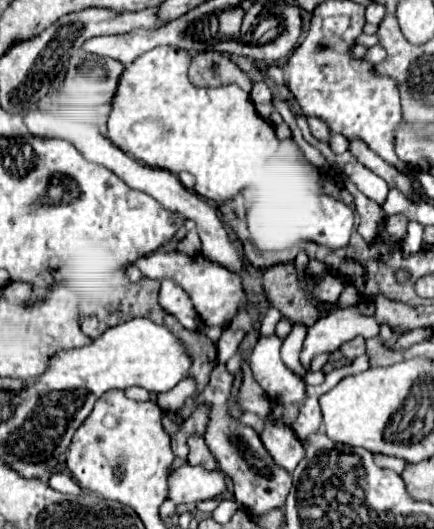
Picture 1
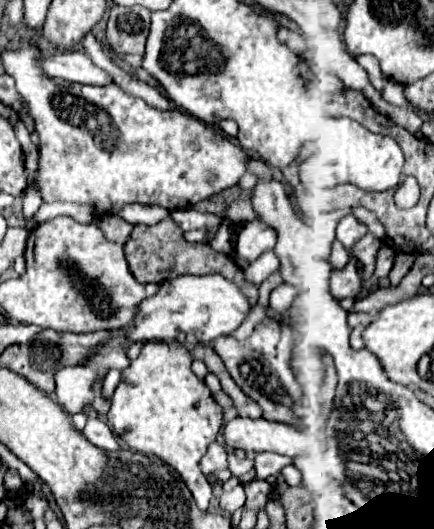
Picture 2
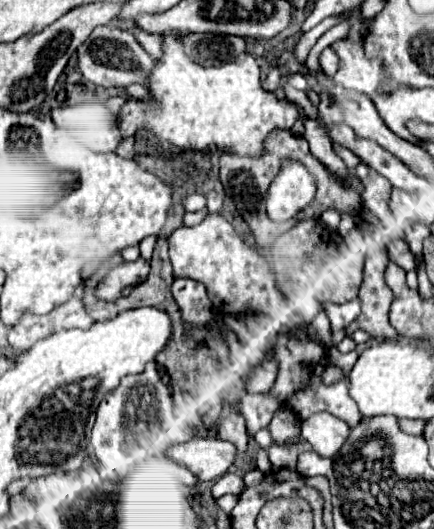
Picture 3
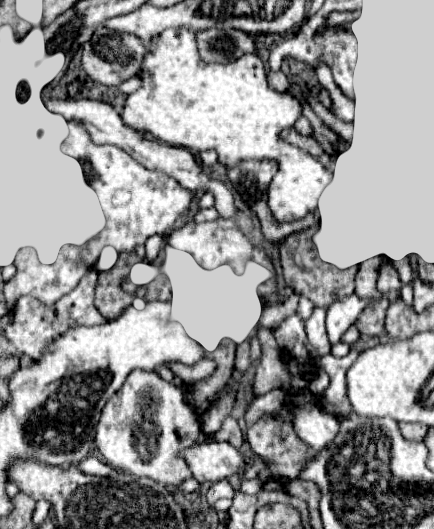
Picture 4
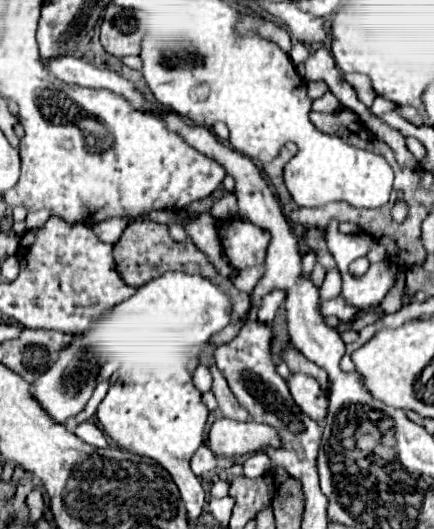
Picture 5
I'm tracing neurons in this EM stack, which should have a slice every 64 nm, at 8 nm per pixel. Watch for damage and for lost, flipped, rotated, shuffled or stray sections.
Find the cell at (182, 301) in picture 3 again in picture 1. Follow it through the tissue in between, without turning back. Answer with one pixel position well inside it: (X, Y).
(173, 300)

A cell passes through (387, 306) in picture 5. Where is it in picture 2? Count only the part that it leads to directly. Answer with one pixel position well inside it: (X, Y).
(403, 265)

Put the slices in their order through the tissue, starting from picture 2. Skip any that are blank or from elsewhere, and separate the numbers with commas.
2, 5, 1, 4, 3

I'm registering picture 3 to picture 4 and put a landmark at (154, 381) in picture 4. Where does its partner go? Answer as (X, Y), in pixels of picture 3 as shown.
(149, 385)

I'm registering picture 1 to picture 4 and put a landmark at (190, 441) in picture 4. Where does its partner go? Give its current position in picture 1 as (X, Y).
(161, 463)

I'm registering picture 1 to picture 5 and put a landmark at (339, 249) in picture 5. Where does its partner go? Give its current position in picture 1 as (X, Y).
(306, 293)

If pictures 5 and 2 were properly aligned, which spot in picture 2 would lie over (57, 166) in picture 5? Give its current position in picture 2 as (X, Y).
(66, 164)

